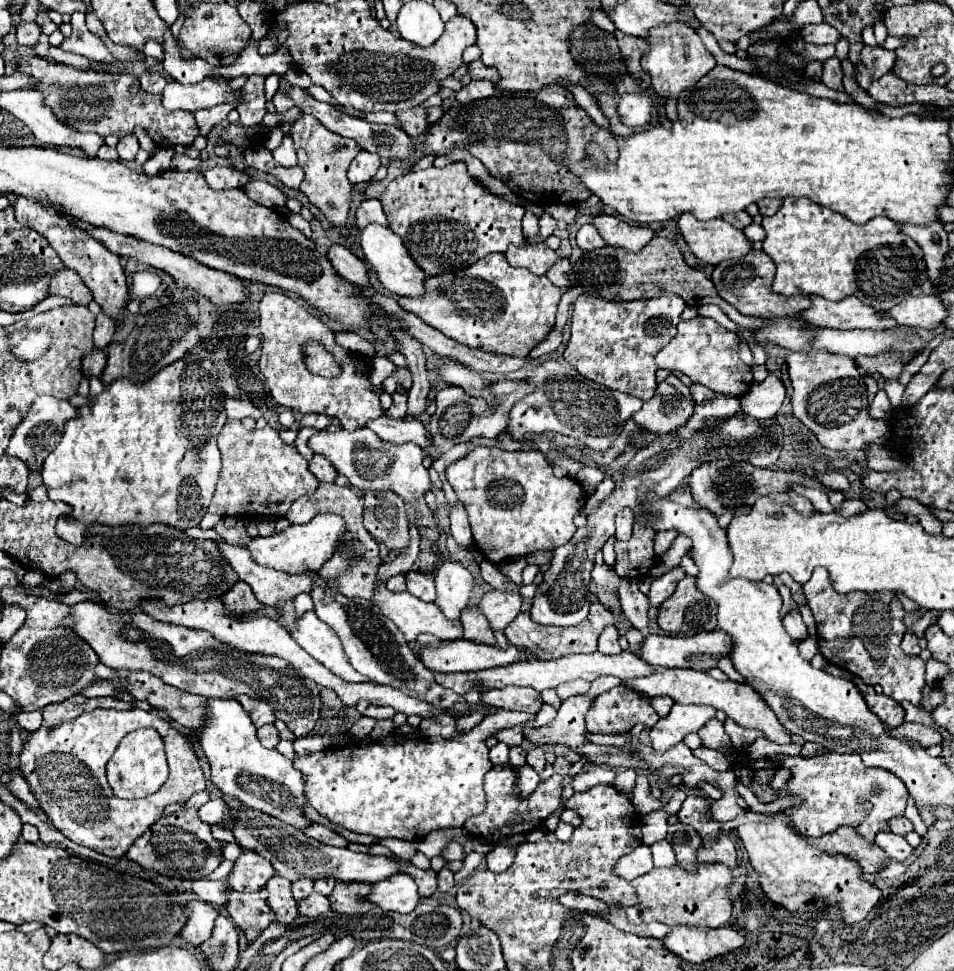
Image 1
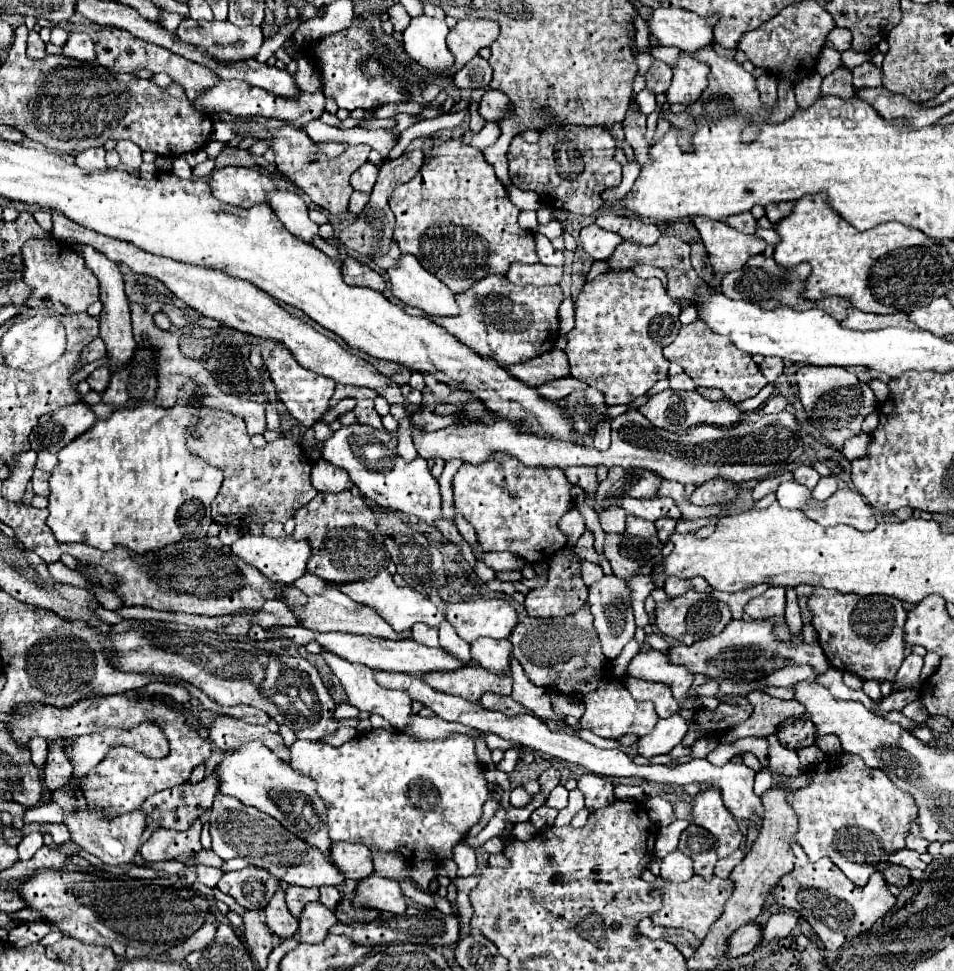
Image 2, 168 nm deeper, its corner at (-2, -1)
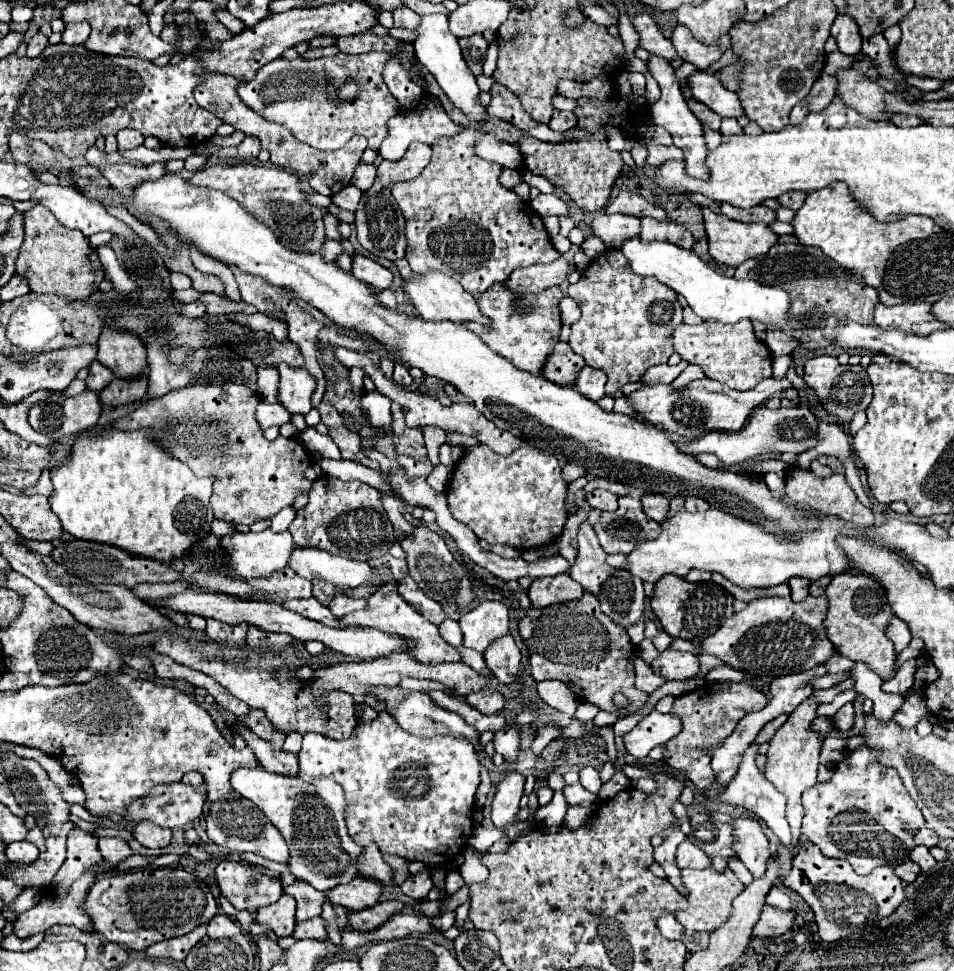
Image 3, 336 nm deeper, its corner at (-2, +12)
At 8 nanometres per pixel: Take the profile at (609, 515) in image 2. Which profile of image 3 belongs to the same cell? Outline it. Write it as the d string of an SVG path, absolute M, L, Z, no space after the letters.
M593 490L587 494L587 504L595 510L615 510L617 508L617 496L609 490Z

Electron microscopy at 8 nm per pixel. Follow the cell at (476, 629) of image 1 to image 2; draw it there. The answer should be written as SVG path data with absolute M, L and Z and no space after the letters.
M479 637L471 643L471 657L475 663L493 673L509 673L511 641Z

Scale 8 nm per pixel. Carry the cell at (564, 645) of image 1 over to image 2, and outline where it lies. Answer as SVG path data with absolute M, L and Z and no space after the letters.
M583 605L571 617L525 617L515 625L509 641L513 643L513 657L523 665L531 683L539 687L553 687L557 693L585 699L585 723L581 723L583 729L605 739L617 739L627 733L643 737L655 727L659 717L653 703L637 703L621 683L609 677L607 659L601 657L601 645L593 629L593 615L587 605Z

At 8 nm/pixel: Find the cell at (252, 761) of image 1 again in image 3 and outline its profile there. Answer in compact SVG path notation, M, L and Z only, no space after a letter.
M263 766L239 768L231 776L231 786L251 800L267 820L279 828L289 846L289 872L317 890L331 890L359 874L359 856L363 848L357 846L345 828L345 796L343 788L331 778L319 778L315 784L307 784L299 776L275 776Z

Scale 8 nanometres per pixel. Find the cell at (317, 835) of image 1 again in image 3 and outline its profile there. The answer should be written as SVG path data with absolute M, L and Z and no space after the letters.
M375 844L365 846L365 854L359 856L359 872L361 876L377 880L383 886L395 886L393 868L383 860L383 854Z

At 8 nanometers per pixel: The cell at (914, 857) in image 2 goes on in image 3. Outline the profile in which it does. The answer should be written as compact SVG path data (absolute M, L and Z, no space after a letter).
M917 846L917 848L913 848L913 850L911 850L911 860L917 862L917 864L921 866L923 872L927 872L929 868L935 866L935 858L929 854L929 850L927 850L925 846Z

